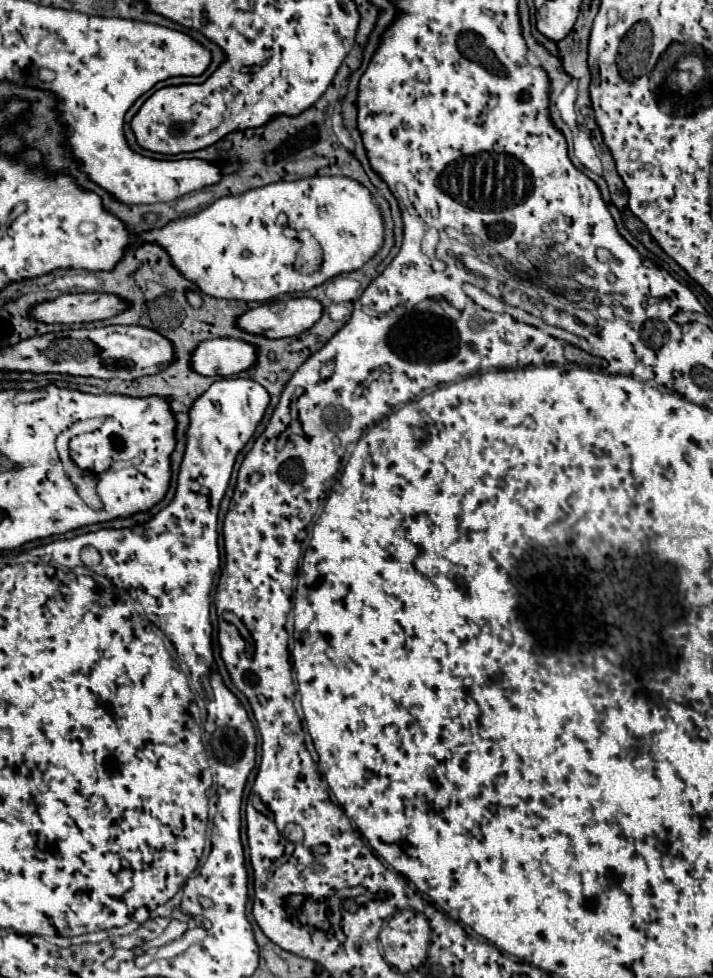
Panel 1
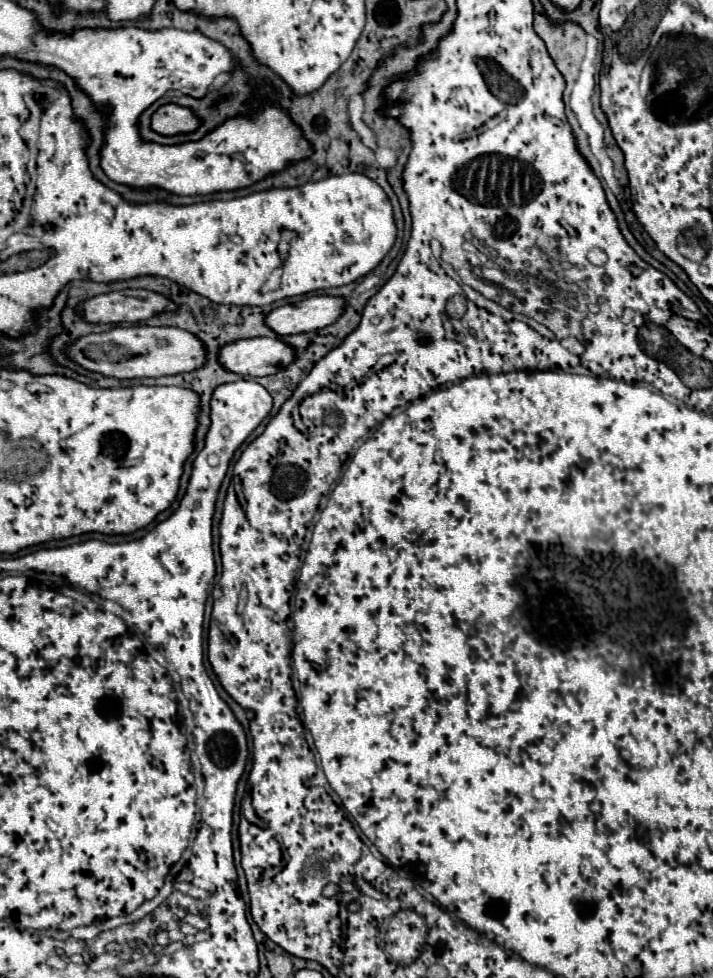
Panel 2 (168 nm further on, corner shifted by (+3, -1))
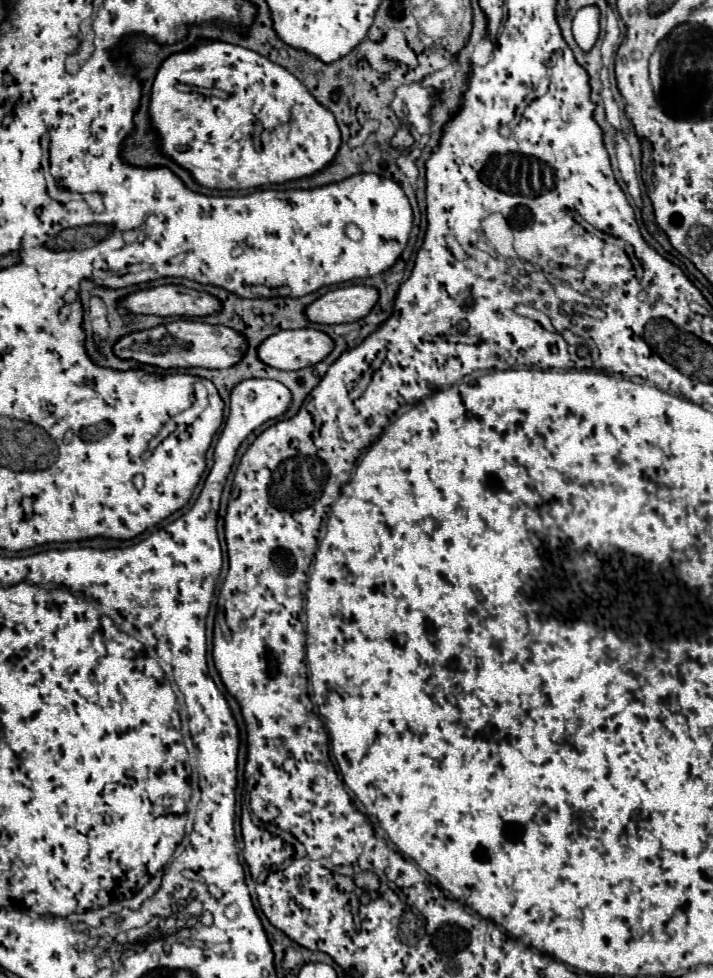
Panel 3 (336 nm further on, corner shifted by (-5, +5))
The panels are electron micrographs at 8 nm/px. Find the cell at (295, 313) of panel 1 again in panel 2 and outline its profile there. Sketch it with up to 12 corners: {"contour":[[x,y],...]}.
{"contour":[[310,296],[274,308],[266,326],[278,336],[332,324],[344,300]]}

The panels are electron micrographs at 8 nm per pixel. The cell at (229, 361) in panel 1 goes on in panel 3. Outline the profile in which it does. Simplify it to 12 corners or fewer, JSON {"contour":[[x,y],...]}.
{"contour":[[280,330],[258,356],[280,370],[322,362],[332,338],[320,330]]}

